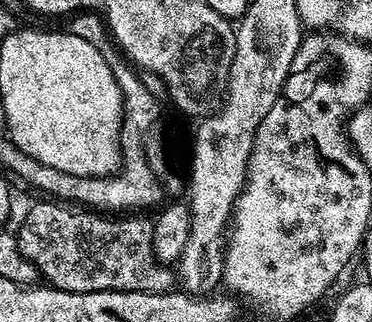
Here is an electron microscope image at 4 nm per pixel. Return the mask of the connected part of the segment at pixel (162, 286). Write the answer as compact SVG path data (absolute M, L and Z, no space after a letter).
M40 200L44 202L36 203L24 218L24 222L17 229L17 242L19 250L24 258L35 264L37 273L52 287L62 291L70 291L75 294L89 294L92 291L122 291L122 290L146 290L149 294L167 294L174 286L174 270L171 265L158 260L154 252L155 225L151 221L147 222L144 218L132 218L136 216L120 216L118 220L112 220L110 216L98 213L97 211L86 208L75 208L71 205L61 203L56 200Z

